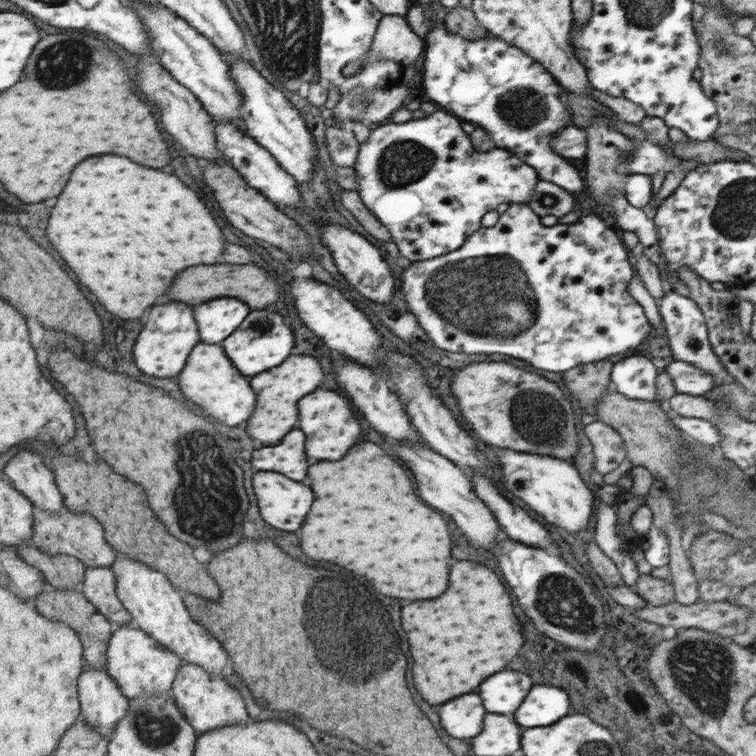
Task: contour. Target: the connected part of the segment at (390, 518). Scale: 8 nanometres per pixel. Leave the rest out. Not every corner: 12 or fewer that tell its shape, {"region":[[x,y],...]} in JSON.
{"region":[[372,442],[312,466],[312,558],[384,596],[448,588],[450,530]]}

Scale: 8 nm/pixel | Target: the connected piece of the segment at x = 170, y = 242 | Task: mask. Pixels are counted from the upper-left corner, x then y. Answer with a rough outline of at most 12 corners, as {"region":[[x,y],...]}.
{"region":[[116,154],[72,176],[50,240],[128,320],[224,230],[178,176]]}

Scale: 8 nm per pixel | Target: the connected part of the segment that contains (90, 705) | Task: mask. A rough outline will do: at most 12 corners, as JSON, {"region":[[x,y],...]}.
{"region":[[89,664],[79,689],[86,721],[112,740],[130,698]]}

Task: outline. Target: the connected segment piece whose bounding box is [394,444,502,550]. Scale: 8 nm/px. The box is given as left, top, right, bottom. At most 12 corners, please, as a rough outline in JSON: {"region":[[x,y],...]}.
{"region":[[396,444],[424,500],[490,550],[502,526],[468,473],[432,448]]}

